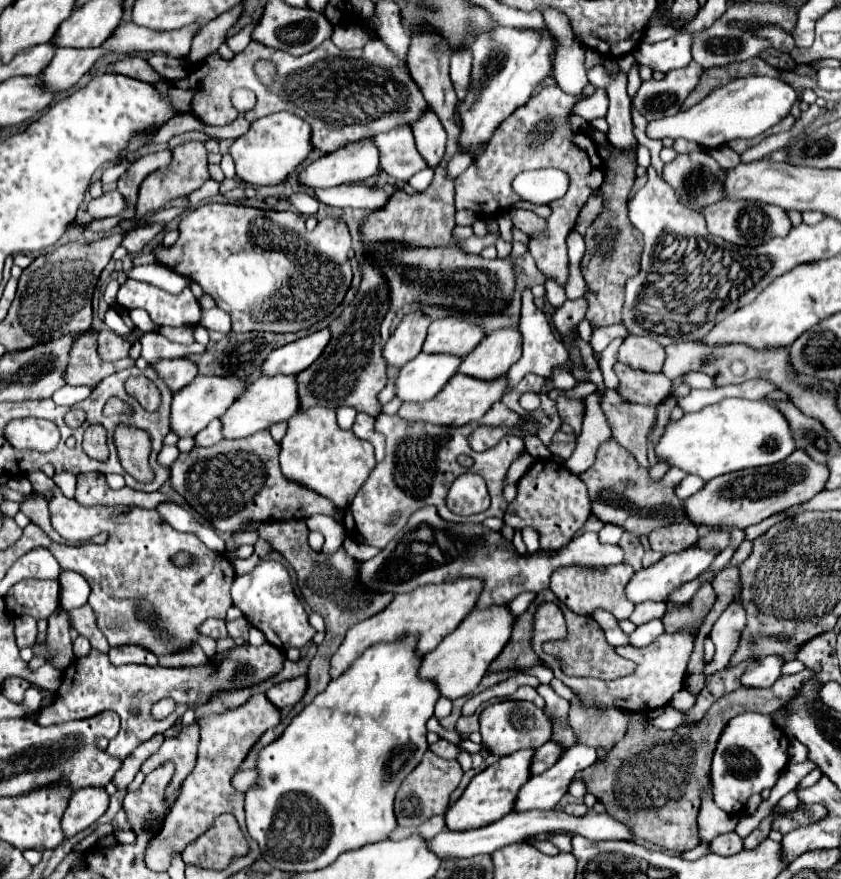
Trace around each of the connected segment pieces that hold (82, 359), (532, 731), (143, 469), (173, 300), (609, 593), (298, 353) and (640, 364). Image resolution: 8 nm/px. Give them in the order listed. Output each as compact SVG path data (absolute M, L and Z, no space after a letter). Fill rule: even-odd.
M90 333L90 335L80 337L70 351L70 363L66 369L66 383L68 385L86 385L86 387L94 389L104 377L133 366L135 366L135 361L129 357L113 363L98 359L96 335Z
M502 701L486 707L480 713L480 735L482 745L492 755L510 755L518 749L536 749L552 737L552 721L546 717L544 709L536 707L530 701Z
M118 423L116 431L112 435L118 459L122 467L138 481L138 483L150 483L154 481L154 471L150 467L150 435L138 427L130 427L126 423Z
M126 281L118 291L118 303L128 311L144 309L156 327L184 327L200 321L200 305L190 289L172 295L142 281Z
M628 563L610 565L610 567L584 567L584 565L572 565L558 569L552 575L550 589L554 595L574 613L578 615L590 615L596 609L610 611L616 619L628 619L634 611L634 603L626 599L625 587L634 575L634 569Z
M328 327L316 331L308 337L302 337L298 341L292 341L288 345L272 351L262 365L262 371L264 371L264 375L300 373L318 359L318 355L324 351L328 341L330 341Z
M630 335L628 339L624 339L618 353L620 363L630 365L632 369L642 369L646 373L660 373L664 359L664 347L658 341L638 335Z

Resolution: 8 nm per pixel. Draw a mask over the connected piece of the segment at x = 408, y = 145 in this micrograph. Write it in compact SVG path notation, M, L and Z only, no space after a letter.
M396 127L390 133L376 135L374 143L380 153L380 169L396 181L408 181L414 173L426 169L410 127Z

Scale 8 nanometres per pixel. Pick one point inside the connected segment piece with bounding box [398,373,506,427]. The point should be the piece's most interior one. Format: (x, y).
(463, 400)

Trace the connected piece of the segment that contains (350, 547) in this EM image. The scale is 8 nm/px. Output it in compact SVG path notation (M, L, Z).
M346 539L346 541L344 541L344 547L346 547L346 553L352 555L358 563L360 563L360 561L368 561L368 559L372 559L374 555L380 553L380 551L374 549L374 547L370 547L370 545L360 545L360 543L352 541L352 539Z

